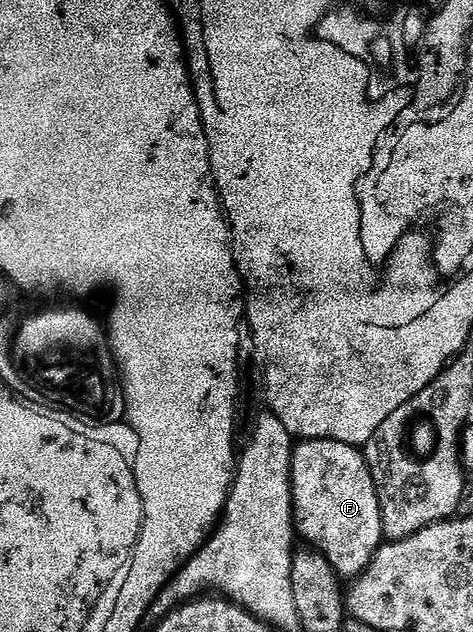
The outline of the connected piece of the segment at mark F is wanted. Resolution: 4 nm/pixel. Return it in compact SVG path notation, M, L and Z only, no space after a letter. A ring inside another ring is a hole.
M299 441L295 445L295 454L291 456L291 494L298 536L302 540L304 537L312 550L323 553L340 578L359 577L385 541L377 487L374 486L364 454L356 446L336 441Z

